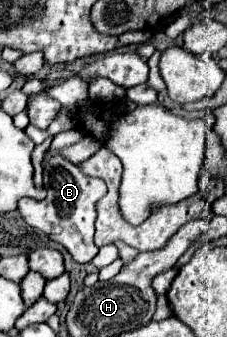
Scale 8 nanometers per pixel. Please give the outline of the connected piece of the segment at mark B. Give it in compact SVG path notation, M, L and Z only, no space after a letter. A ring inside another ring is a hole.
M75 129L67 131L67 133L59 133L55 135L51 149L47 151L51 157L43 159L43 181L45 181L45 189L47 189L47 197L43 201L31 201L31 199L23 199L23 203L19 203L19 213L23 215L25 223L33 229L43 231L49 239L61 243L69 255L77 261L77 263L89 263L95 255L97 255L97 245L93 243L93 223L95 223L95 201L99 201L105 193L107 187L101 179L93 179L87 177L79 171L79 167L71 165L69 161L65 161L59 155L61 147L73 145L81 139L83 135L77 133Z

